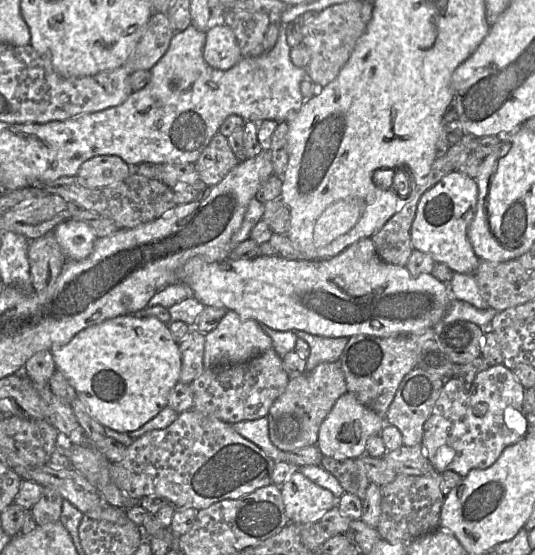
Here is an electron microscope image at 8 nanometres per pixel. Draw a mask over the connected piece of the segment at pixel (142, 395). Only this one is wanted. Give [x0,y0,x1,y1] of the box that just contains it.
[51,315,181,433]

